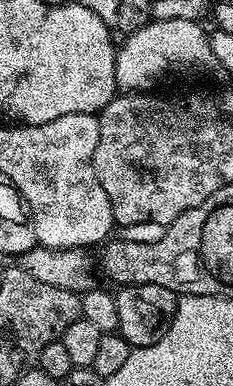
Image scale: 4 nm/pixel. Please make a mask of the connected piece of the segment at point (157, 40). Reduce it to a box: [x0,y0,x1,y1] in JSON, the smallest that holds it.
[115,19,212,93]

